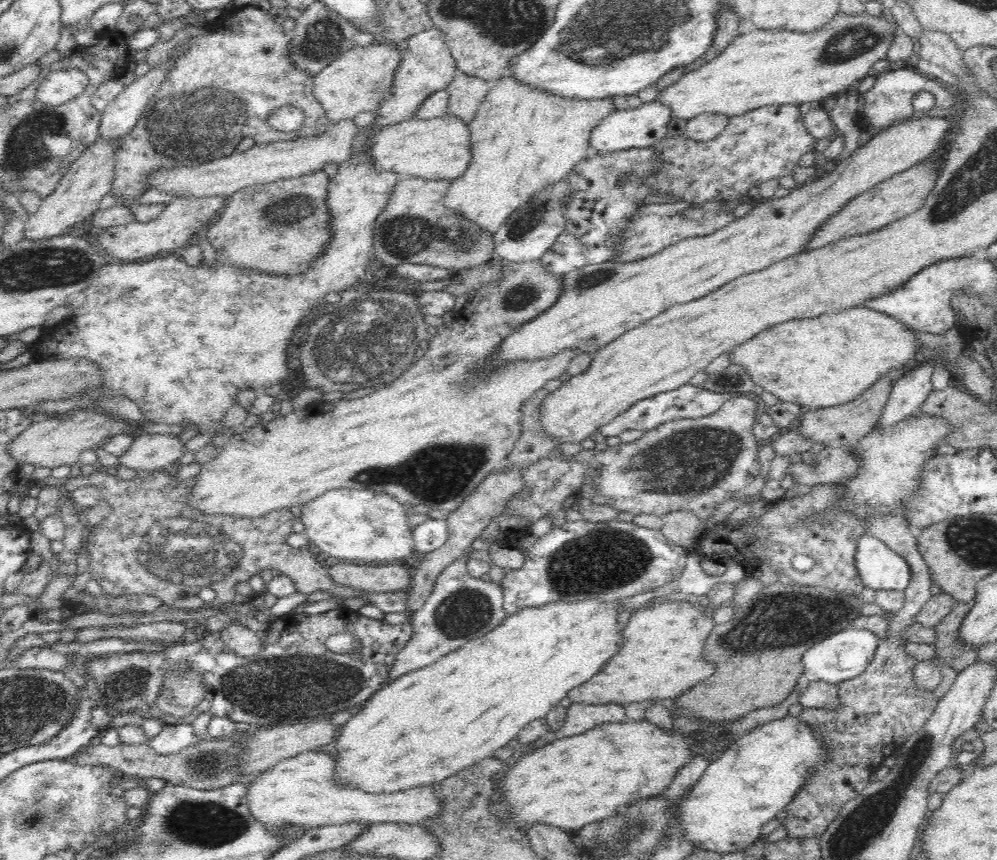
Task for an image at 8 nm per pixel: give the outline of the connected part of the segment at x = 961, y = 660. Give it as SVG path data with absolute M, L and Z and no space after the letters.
M973 601L959 602L952 612L934 627L937 632L937 642L934 646L938 655L934 658L955 669L958 674L967 666L974 664L978 658L978 647L965 646L959 640L959 629L969 610L973 608L973 603Z

